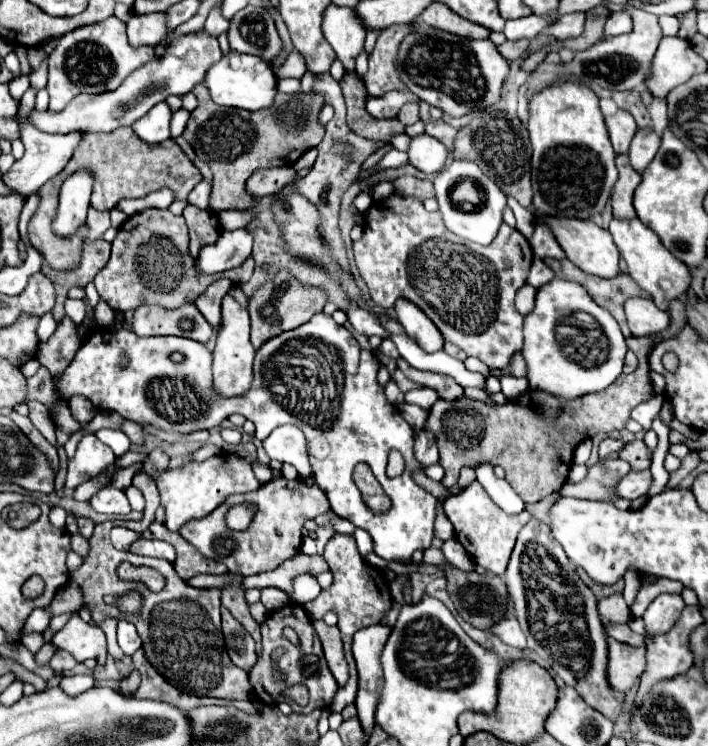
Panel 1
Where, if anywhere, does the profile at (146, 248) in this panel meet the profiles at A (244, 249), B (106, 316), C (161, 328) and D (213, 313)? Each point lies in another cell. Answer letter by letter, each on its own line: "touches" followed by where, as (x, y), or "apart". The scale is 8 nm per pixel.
A: touches (197, 268)
B: touches (107, 304)
C: touches (163, 306)
D: touches (204, 289)

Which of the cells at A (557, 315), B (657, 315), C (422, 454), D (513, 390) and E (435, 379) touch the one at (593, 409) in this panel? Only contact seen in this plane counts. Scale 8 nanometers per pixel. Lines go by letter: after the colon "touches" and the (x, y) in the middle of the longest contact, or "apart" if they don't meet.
A: touches (577, 396)
B: touches (655, 332)
C: touches (435, 441)
D: touches (520, 394)
E: touches (451, 399)

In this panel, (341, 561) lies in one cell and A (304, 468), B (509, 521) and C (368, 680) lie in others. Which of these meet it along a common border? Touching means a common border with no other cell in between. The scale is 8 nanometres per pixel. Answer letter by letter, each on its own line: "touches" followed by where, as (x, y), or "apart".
A: apart
B: apart
C: touches (354, 659)

